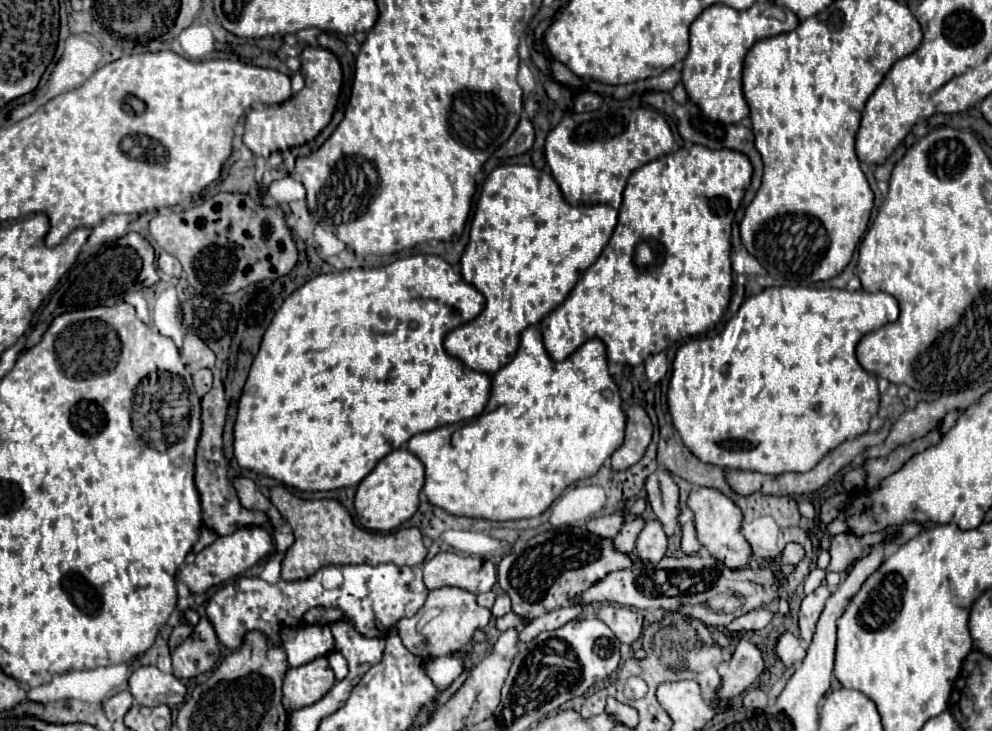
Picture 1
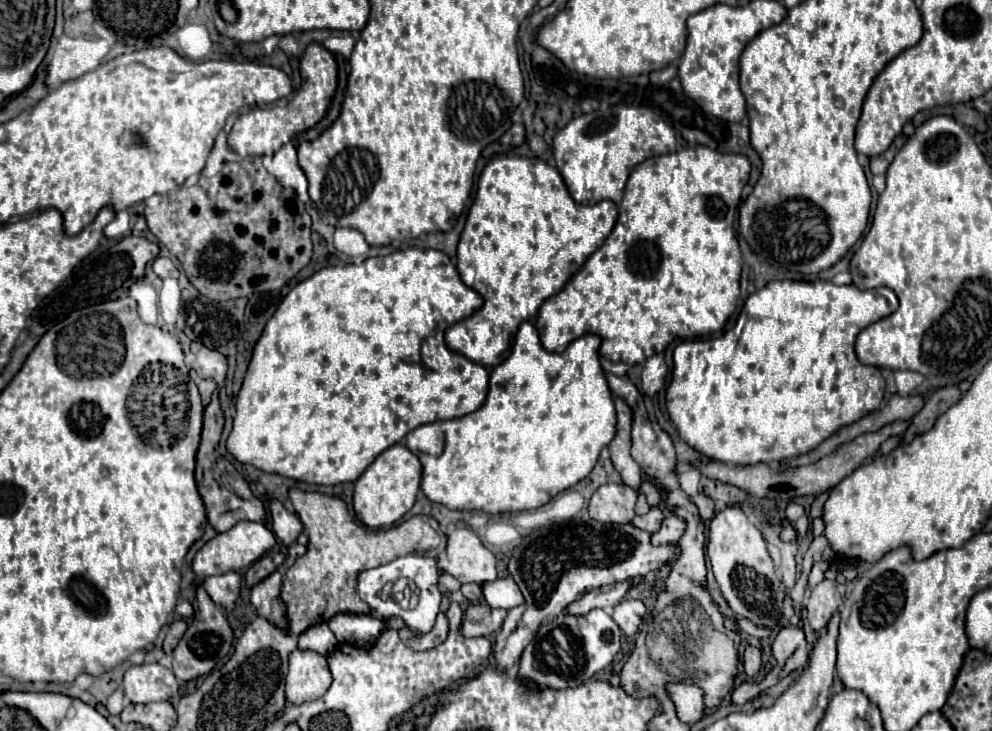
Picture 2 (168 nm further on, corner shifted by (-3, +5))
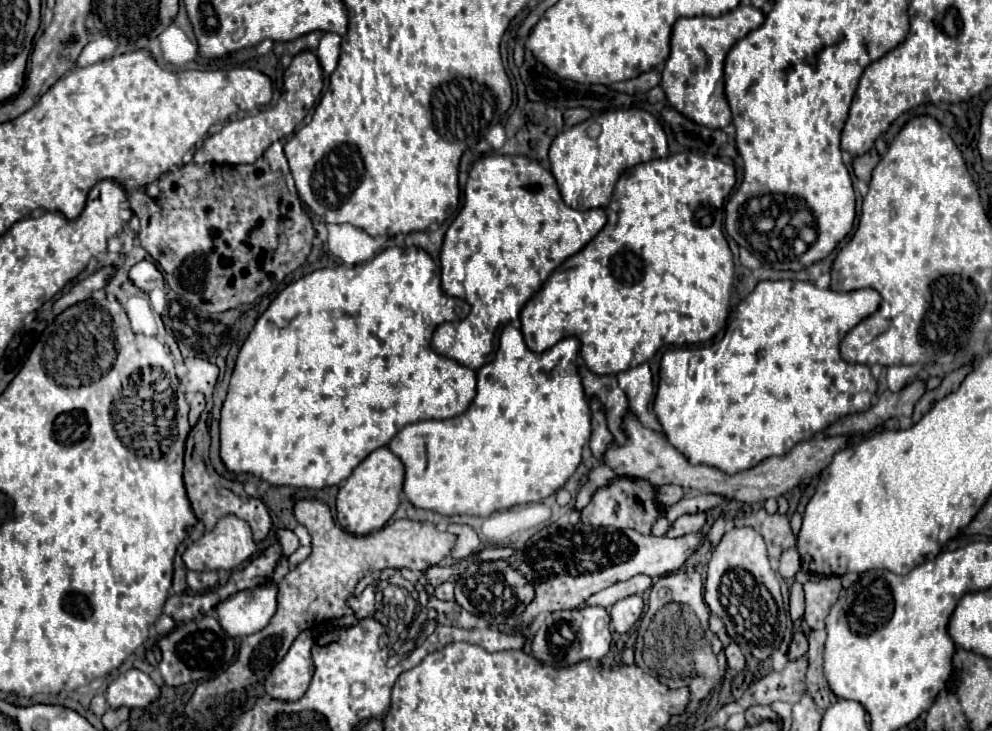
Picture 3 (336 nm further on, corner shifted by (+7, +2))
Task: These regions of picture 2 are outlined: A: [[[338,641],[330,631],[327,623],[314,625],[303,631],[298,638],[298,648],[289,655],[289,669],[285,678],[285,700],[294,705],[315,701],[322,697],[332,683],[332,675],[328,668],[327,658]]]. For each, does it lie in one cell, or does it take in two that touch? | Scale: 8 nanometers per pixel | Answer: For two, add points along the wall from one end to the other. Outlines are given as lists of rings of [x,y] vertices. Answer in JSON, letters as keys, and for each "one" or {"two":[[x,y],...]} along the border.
{"A":{"two":[[298,648],[309,648],[327,657]]}}

